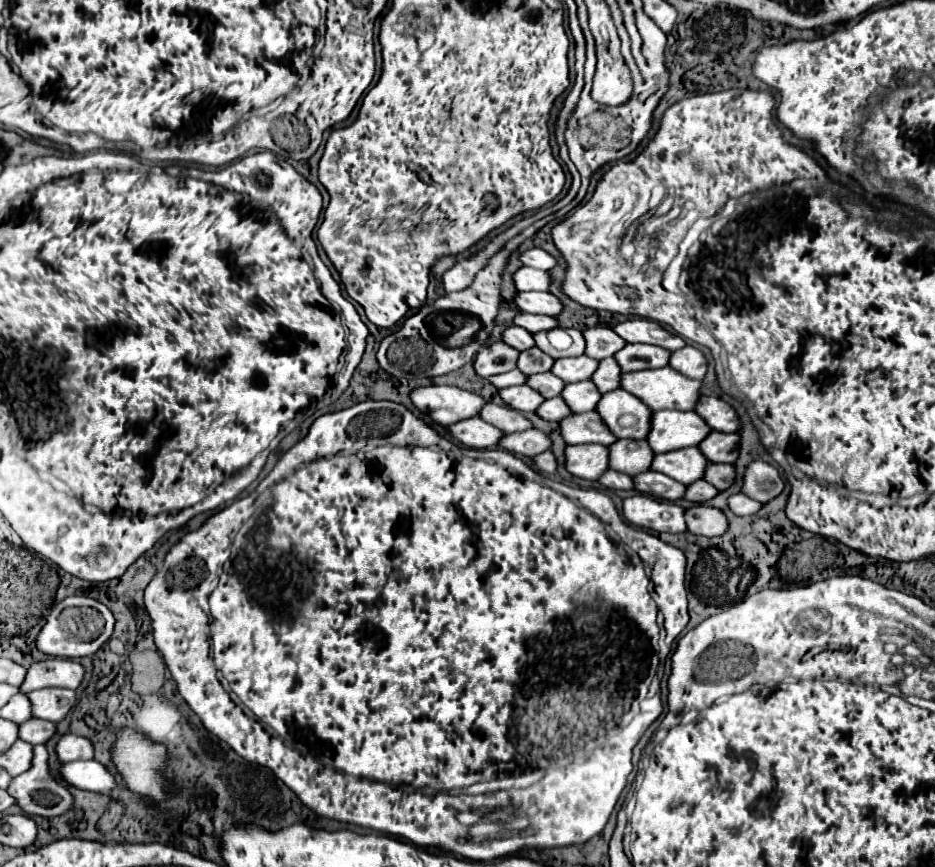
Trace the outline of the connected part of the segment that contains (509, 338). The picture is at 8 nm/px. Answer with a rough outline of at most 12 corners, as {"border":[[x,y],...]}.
{"border":[[516,325],[502,333],[502,341],[518,351],[534,347],[532,333]]}

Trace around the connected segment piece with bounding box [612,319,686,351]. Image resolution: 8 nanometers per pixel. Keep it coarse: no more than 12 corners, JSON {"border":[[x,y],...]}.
{"border":[[630,319],[612,329],[626,343],[650,343],[668,351],[686,345],[648,319]]}

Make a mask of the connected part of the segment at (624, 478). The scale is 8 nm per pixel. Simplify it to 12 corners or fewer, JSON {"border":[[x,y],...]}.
{"border":[[608,469],[598,481],[608,489],[634,489],[632,477]]}

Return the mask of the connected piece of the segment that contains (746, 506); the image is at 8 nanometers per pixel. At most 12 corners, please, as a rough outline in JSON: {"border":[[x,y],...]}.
{"border":[[744,493],[728,497],[728,509],[734,515],[752,515],[760,503]]}

